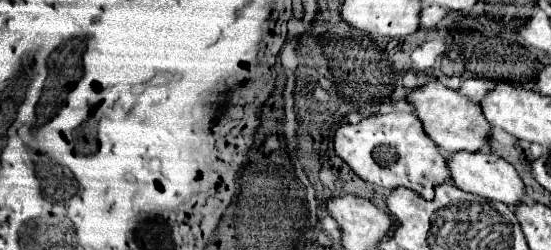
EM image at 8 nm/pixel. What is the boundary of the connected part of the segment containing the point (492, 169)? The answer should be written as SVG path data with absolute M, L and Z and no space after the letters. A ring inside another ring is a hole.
M457 152L447 156L447 168L449 168L449 176L451 176L451 184L455 188L461 188L465 192L471 194L479 194L487 200L497 200L509 206L515 206L517 202L521 202L521 194L523 194L523 182L519 178L519 174L515 172L515 168L503 160L501 156L493 154L493 152Z

